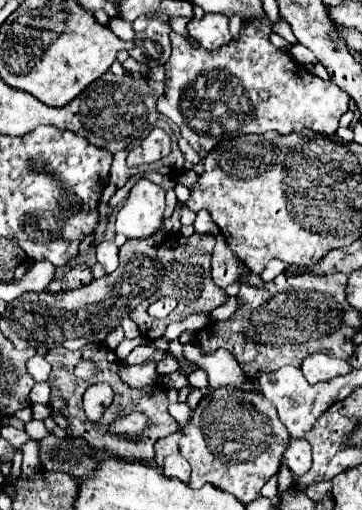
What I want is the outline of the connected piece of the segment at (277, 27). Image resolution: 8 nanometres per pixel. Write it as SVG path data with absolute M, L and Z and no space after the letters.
M281 20L279 24L273 24L273 32L277 32L279 36L283 36L289 44L295 44L295 42L297 42L297 38L295 38L293 32L291 32L291 26L289 26L285 20Z

